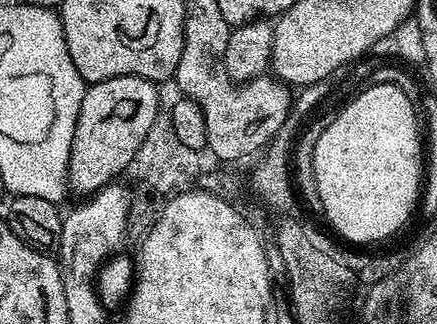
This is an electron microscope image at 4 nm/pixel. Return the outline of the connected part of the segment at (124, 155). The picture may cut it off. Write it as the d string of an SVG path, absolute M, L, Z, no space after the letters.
M117 76L104 82L96 82L87 87L84 102L80 102L80 114L76 118L76 134L72 134L72 154L68 158L68 188L71 193L79 192L79 197L93 196L105 186L115 183L127 167L133 165L136 150L144 143L148 130L160 118L159 85L148 78L139 76Z

